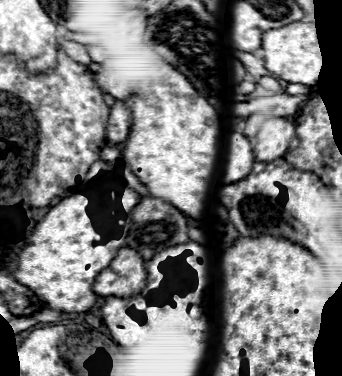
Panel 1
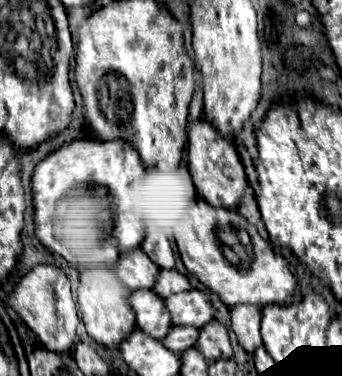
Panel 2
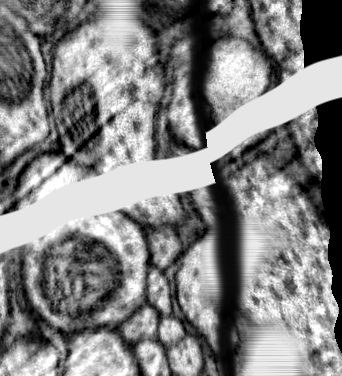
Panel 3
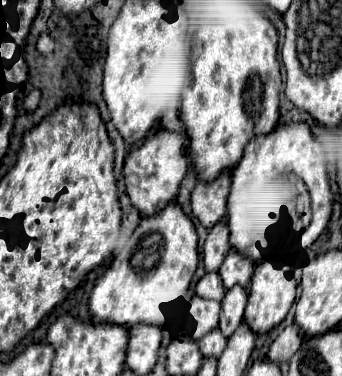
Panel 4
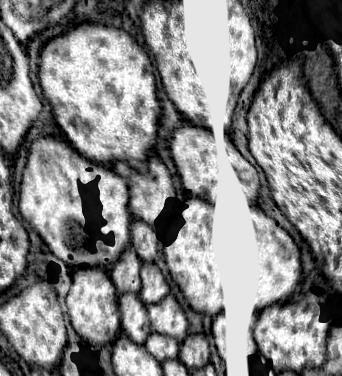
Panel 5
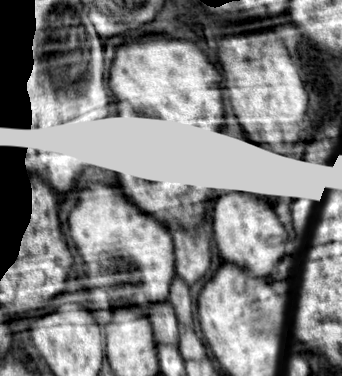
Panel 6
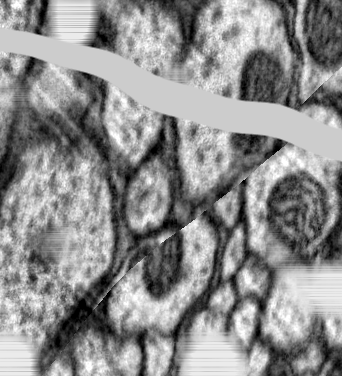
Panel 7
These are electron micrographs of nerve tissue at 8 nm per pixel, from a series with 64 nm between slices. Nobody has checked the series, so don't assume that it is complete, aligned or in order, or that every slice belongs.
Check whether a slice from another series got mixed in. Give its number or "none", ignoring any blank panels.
1

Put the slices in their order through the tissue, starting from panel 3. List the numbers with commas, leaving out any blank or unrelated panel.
3, 7, 2, 4, 6, 5

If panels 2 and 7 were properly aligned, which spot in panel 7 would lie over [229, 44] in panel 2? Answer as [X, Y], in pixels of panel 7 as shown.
[144, 47]

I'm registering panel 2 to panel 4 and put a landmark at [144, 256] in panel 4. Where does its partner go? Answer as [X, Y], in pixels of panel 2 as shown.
[242, 245]

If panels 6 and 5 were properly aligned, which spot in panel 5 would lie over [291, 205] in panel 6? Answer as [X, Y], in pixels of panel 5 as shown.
[247, 143]

